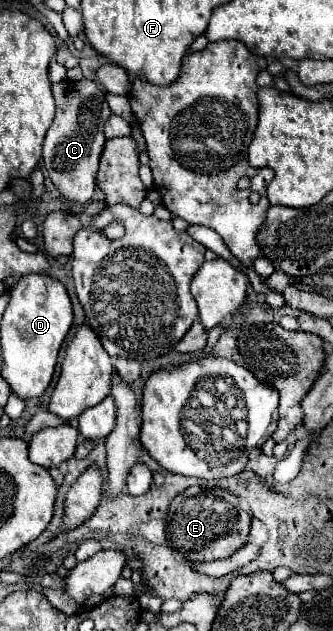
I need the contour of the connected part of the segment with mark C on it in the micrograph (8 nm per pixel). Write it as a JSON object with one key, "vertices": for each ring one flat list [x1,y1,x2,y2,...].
{"vertices":[[91,79,81,81,63,81,59,85,51,85,53,97,57,101,57,113,53,125,45,135,43,147,43,163,49,171,53,185,61,191,67,201,73,203,89,203,95,191,95,175,99,167,99,157,105,145,103,125,111,115,109,105,105,103,105,93]]}

